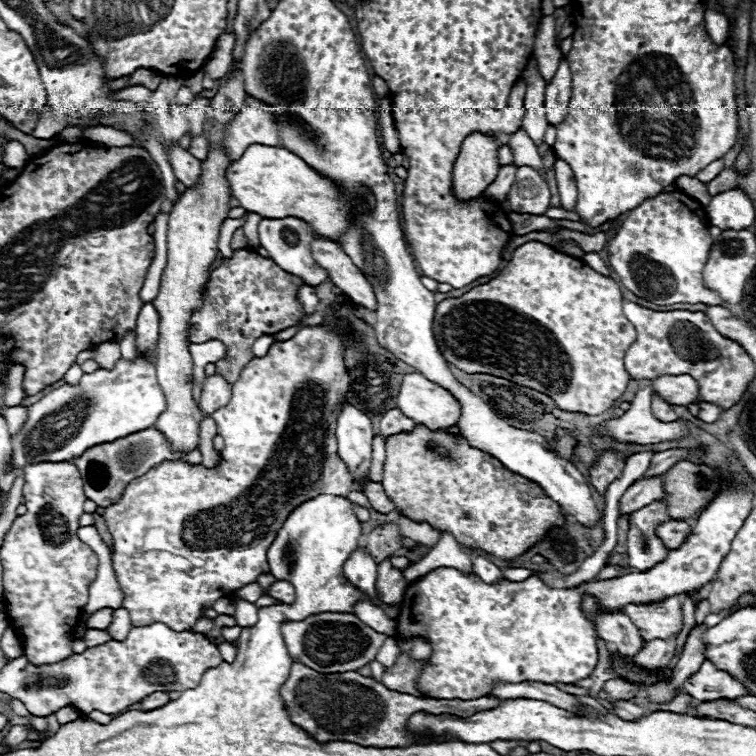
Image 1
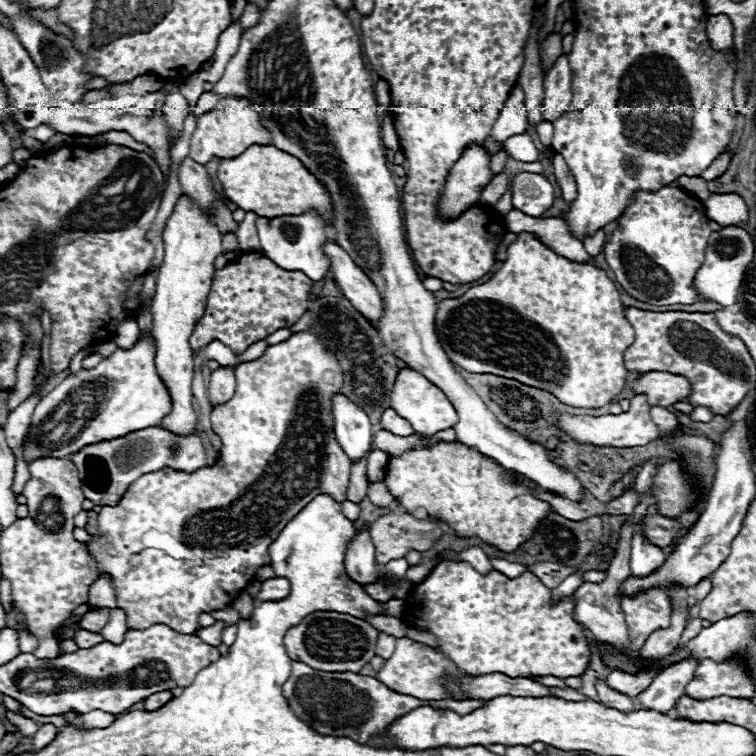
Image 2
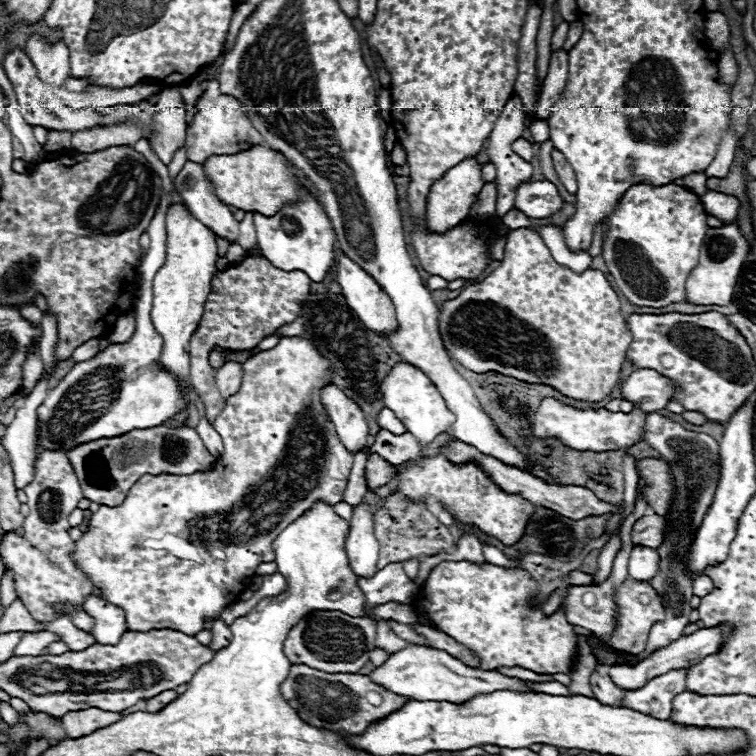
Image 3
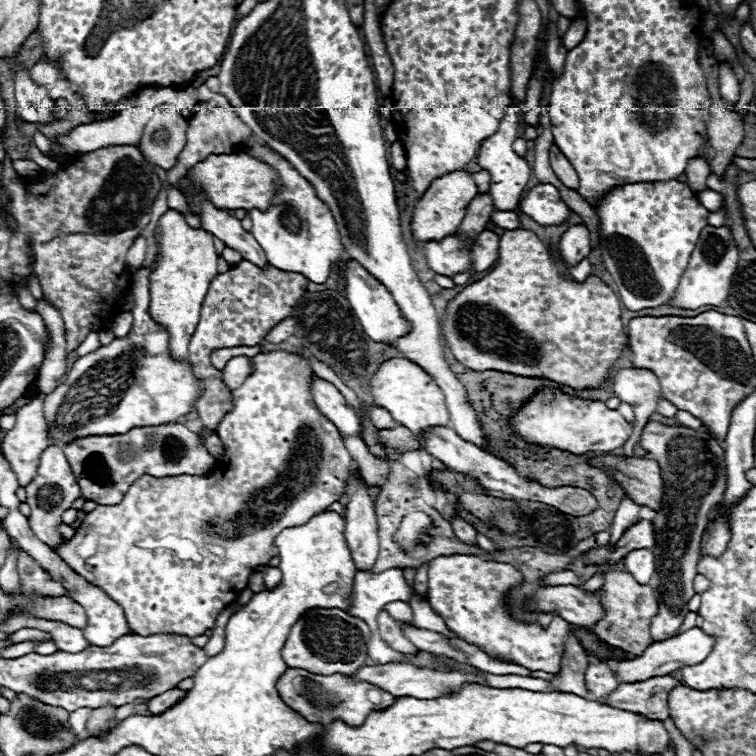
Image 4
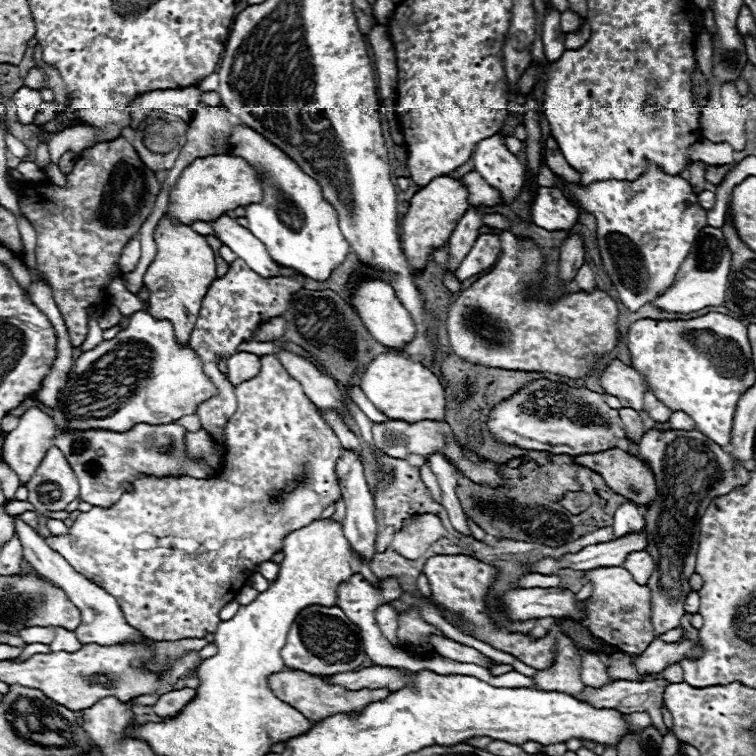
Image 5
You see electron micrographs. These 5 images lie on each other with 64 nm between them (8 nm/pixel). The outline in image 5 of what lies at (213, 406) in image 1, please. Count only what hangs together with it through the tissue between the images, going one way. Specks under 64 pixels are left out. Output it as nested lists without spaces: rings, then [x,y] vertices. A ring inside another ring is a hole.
[[[236,352],[234,356],[228,358],[228,380],[230,384],[240,384],[244,380],[250,380],[260,372],[260,356],[250,354],[250,352]]]

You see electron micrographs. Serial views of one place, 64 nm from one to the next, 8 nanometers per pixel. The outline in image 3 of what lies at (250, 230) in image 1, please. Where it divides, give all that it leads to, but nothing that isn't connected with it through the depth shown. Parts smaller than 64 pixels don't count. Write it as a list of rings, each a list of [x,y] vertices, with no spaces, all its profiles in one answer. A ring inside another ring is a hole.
[[[246,212],[244,219],[240,222],[240,234],[237,243],[244,250],[257,244],[252,212]]]

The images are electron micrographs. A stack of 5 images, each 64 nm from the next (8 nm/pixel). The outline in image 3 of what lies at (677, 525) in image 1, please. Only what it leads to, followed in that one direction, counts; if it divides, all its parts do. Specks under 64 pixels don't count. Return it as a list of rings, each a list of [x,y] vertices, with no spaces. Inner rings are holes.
[[[658,514],[644,516],[634,522],[632,526],[632,546],[648,546],[648,548],[658,548],[662,544],[664,536],[664,518]]]

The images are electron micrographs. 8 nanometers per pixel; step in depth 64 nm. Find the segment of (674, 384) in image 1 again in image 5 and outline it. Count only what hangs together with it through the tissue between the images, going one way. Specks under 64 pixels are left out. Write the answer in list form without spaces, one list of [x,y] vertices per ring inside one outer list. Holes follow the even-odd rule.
[[[618,358],[608,362],[600,372],[600,386],[606,394],[620,398],[622,406],[634,408],[642,414],[642,394],[648,388],[642,374],[638,374],[634,368],[622,364]]]

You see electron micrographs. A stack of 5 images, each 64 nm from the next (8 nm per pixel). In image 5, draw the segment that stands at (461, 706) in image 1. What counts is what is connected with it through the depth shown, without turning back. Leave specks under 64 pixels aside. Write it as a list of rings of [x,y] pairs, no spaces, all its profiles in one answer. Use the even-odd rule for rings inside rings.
[[[284,670],[284,672],[272,674],[268,678],[268,686],[276,694],[278,700],[290,704],[292,708],[296,708],[298,712],[302,712],[312,722],[318,722],[318,720],[322,720],[326,716],[336,714],[336,712],[360,712],[368,702],[384,700],[390,694],[388,688],[350,692],[350,690],[346,690],[342,686],[328,686],[322,680],[318,680],[316,676],[310,676],[310,674],[302,672],[302,670]]]

